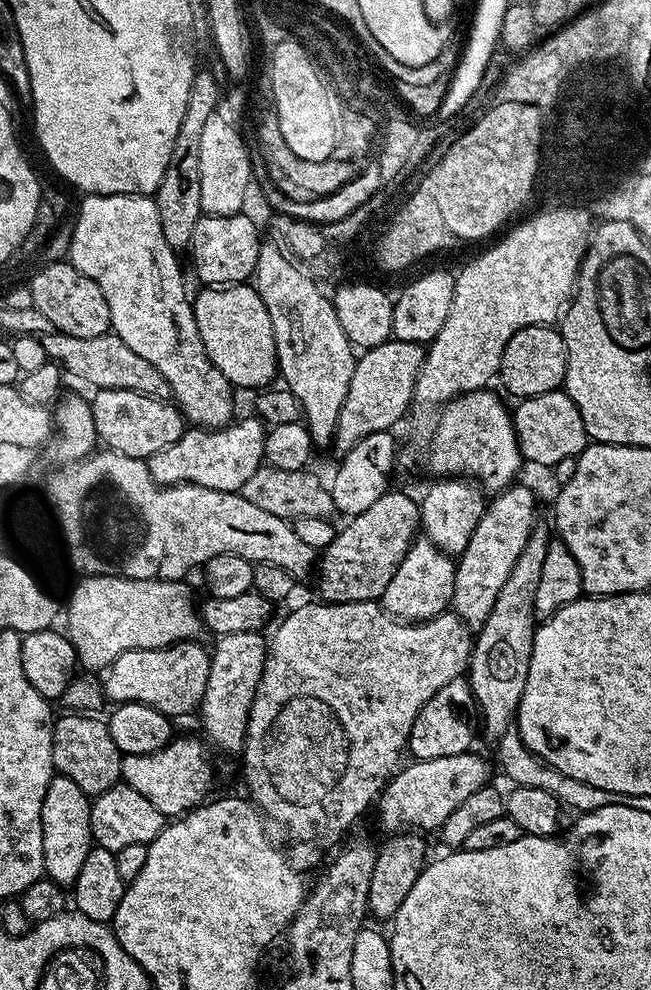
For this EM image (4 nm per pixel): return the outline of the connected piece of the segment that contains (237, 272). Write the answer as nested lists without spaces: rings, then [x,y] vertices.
[[[245,214],[234,216],[210,216],[201,215],[198,226],[194,226],[190,253],[192,252],[192,264],[196,267],[196,276],[204,286],[227,286],[230,284],[242,284],[253,279],[260,253],[262,237],[256,229],[256,224]]]

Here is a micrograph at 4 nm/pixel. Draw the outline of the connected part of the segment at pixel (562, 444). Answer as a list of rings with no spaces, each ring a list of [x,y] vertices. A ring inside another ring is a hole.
[[[563,390],[525,396],[512,412],[512,425],[516,431],[516,441],[520,447],[521,457],[532,464],[541,464],[548,468],[551,464],[560,464],[563,460],[571,461],[581,456],[590,441],[586,434],[586,426],[582,422],[582,414],[578,414],[578,406]]]

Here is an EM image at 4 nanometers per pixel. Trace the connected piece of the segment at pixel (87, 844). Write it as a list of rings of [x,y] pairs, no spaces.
[[[53,775],[50,786],[46,786],[46,798],[42,798],[42,858],[44,859],[44,876],[61,886],[75,885],[78,870],[86,862],[86,854],[94,846],[90,814],[92,800],[70,782],[70,778]]]

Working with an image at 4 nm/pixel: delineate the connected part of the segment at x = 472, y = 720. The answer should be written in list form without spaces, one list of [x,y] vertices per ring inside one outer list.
[[[457,678],[446,682],[426,706],[414,718],[414,726],[408,735],[407,751],[412,760],[446,758],[450,754],[462,754],[473,747],[472,739],[478,736],[478,709],[472,688],[467,679]]]

